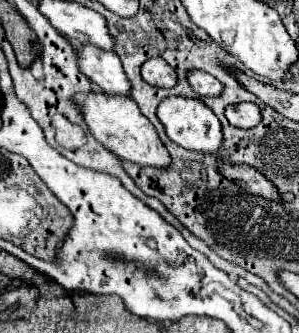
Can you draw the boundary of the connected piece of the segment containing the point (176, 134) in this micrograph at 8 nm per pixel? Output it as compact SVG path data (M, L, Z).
M169 96L163 100L157 108L157 118L165 126L165 134L185 150L195 150L203 154L215 154L223 146L223 132L219 118L201 102L195 98L183 98L183 96Z

